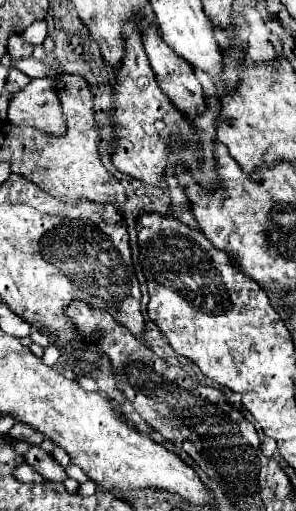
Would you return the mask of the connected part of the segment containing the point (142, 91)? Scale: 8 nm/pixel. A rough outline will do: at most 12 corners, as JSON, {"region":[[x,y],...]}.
{"region":[[123,22],[113,80],[117,170],[165,188],[169,134],[197,142]]}

